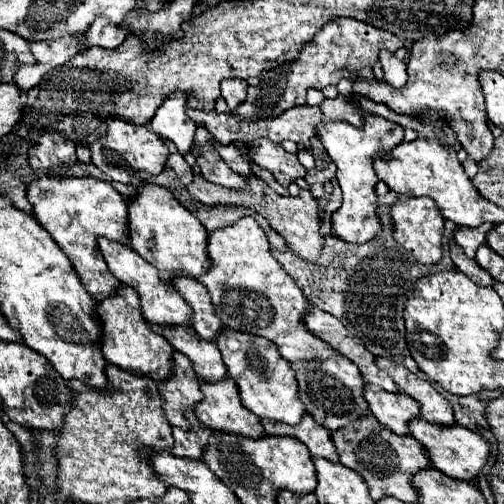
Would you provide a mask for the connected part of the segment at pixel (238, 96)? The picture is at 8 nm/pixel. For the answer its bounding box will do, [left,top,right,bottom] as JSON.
[221,80,247,110]

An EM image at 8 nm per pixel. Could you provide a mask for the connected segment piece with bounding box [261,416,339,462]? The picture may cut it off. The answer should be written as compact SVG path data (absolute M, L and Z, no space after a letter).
M305 416L297 426L287 426L283 422L269 422L269 420L261 420L265 432L269 436L291 436L301 440L311 456L319 456L319 458L327 458L331 462L339 462L339 454L335 450L335 444L331 442L331 434L329 430L325 430L323 426L319 426L311 416Z

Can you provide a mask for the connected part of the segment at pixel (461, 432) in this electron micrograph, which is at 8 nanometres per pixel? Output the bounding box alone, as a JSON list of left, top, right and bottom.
[409,418,491,482]

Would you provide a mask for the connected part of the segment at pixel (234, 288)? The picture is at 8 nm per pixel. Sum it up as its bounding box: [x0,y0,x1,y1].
[197,218,337,362]

